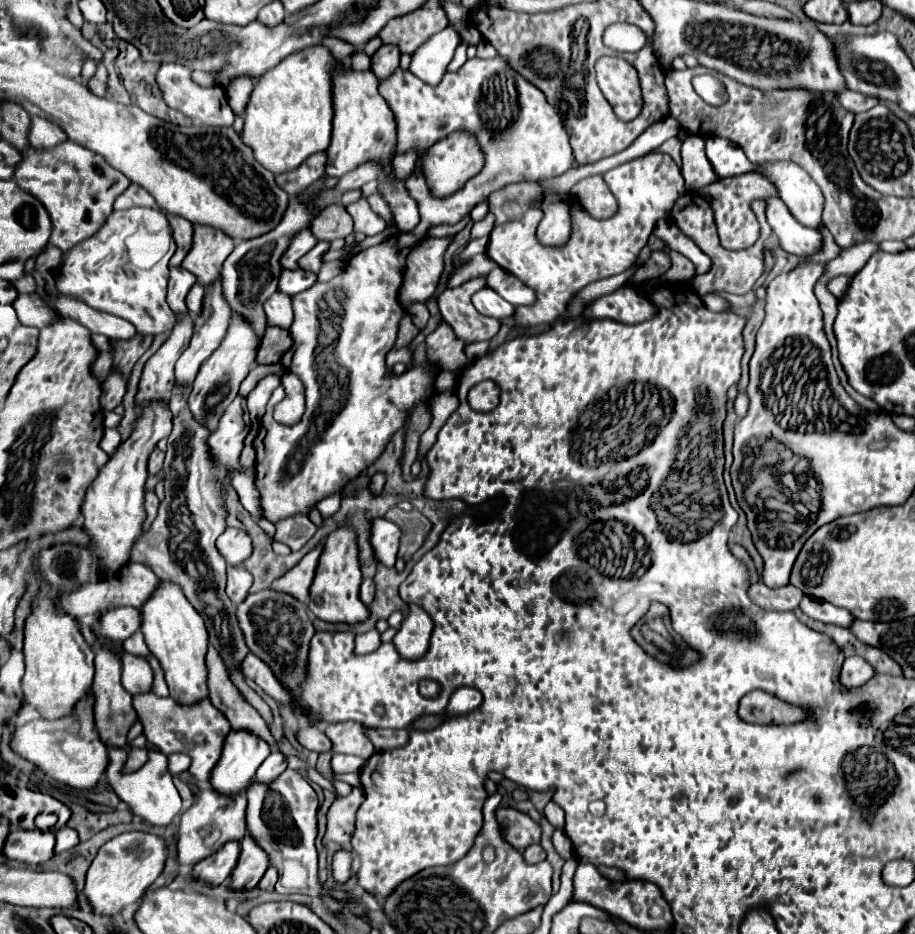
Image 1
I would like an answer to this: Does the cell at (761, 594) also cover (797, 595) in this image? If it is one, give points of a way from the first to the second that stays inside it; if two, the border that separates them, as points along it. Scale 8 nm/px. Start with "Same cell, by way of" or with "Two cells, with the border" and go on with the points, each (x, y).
Same cell, by way of (779, 592)

